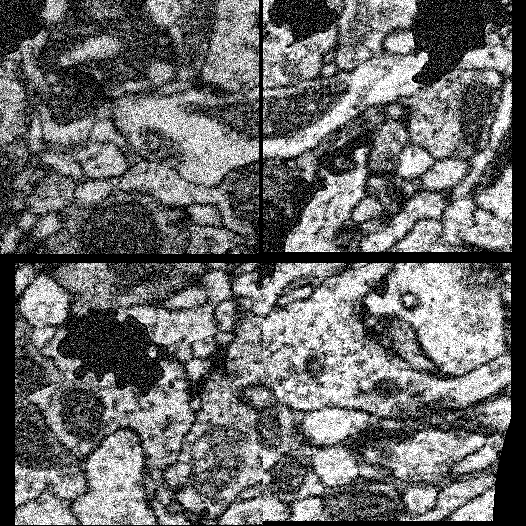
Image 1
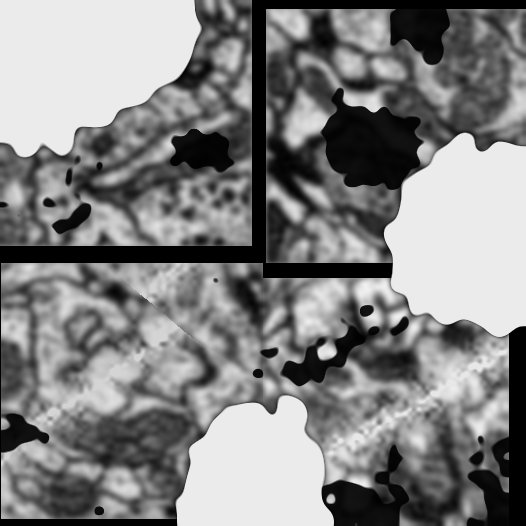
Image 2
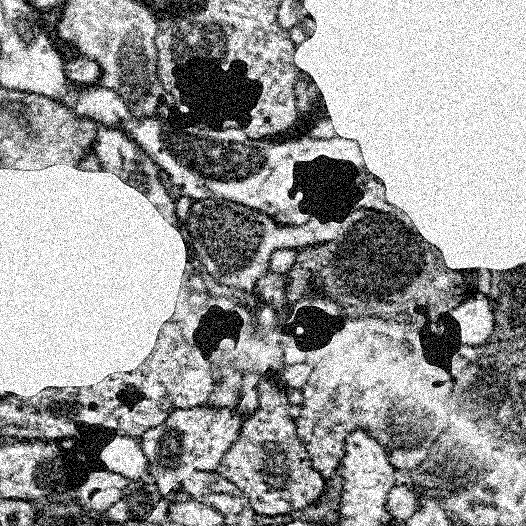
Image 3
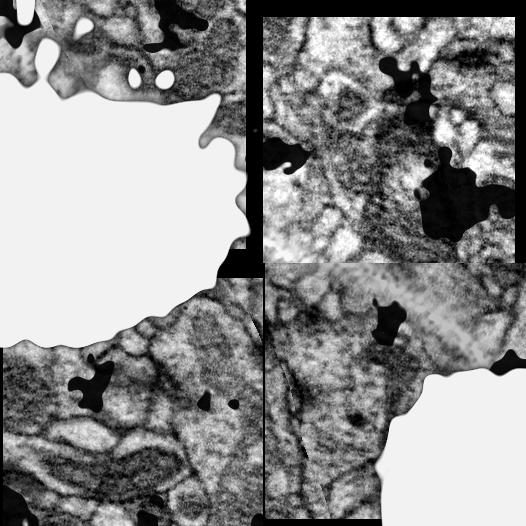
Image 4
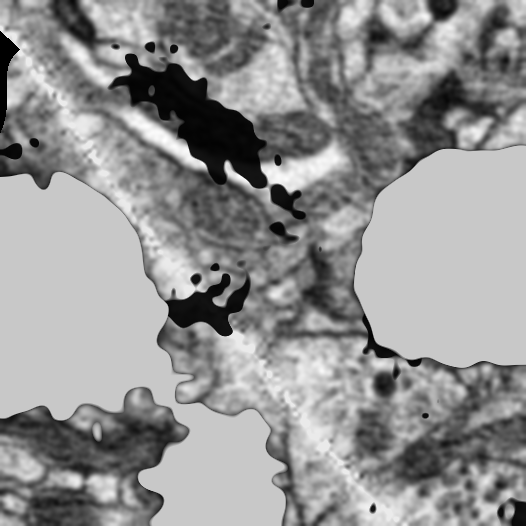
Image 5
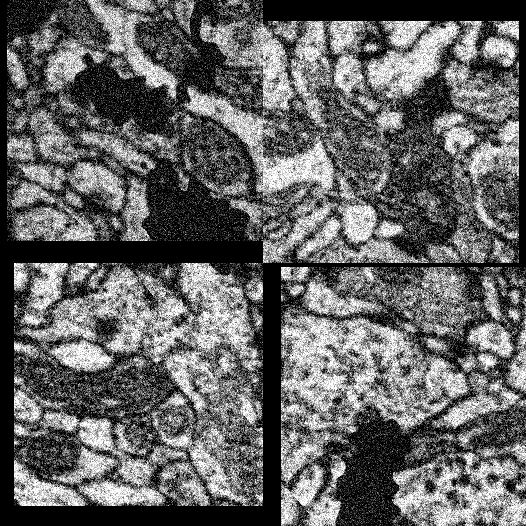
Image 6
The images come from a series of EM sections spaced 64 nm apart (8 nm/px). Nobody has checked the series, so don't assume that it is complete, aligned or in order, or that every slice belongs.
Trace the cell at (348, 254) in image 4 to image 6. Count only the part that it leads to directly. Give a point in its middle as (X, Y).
(359, 220)

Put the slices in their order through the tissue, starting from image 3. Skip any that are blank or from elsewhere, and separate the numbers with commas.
3, 1, 5, 6, 2, 4

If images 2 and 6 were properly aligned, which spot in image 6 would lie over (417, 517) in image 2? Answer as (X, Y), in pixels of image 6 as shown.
(412, 256)

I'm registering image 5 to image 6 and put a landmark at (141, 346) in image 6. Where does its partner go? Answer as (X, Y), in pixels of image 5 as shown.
(142, 400)

